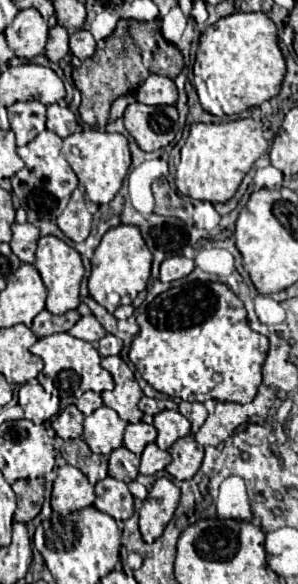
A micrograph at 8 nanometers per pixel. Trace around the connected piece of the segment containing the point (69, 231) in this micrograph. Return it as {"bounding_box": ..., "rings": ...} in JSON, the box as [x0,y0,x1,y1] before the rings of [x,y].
{"bounding_box":[56,186,92,242],"rings":[[[78,186],[72,192],[72,198],[66,206],[66,210],[56,220],[58,228],[72,240],[72,242],[84,242],[92,230],[92,214],[86,208],[84,202],[84,188]]]}

